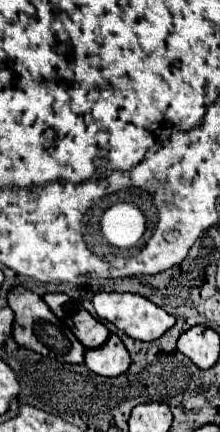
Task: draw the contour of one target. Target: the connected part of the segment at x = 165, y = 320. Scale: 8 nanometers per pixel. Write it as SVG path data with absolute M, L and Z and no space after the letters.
M100 291L92 297L92 305L94 305L98 317L108 319L120 331L124 331L128 337L138 339L138 341L154 341L154 339L162 337L174 325L172 315L168 315L164 309L156 307L152 301L148 301L146 297L136 295L136 293L106 293L106 291Z

